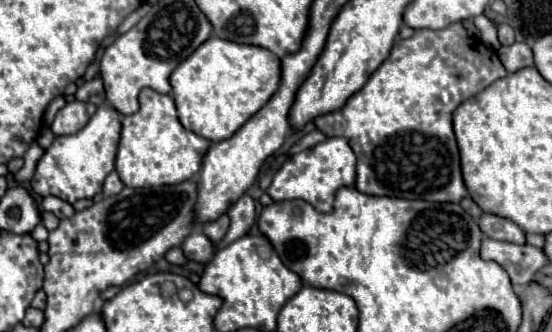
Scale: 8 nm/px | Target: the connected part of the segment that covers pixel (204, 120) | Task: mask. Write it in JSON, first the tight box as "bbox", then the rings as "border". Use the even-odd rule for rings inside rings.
{"bbox":[171,38,281,142],"border":[[[209,38],[171,74],[171,96],[185,130],[211,142],[231,138],[267,100],[281,82],[281,60],[267,48]]]}

